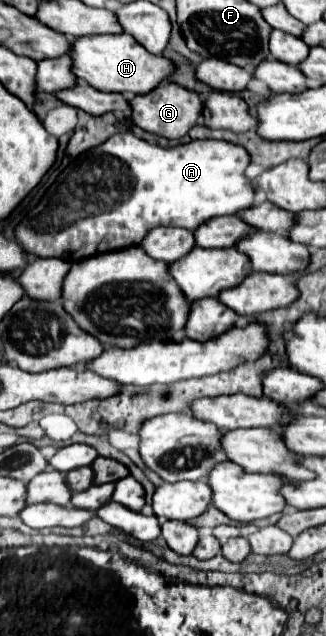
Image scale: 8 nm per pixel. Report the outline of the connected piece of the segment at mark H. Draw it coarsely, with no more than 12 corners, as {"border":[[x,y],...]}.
{"border":[[129,34],[69,40],[71,72],[103,92],[147,94],[171,60]]}

